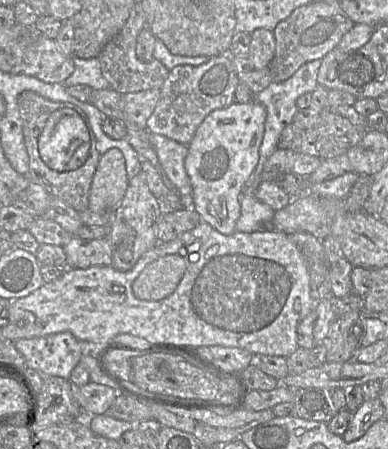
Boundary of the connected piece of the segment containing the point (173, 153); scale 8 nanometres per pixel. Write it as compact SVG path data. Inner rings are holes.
M149 132L148 140L155 149L159 163L180 196L191 197L192 187L185 169L188 145Z

